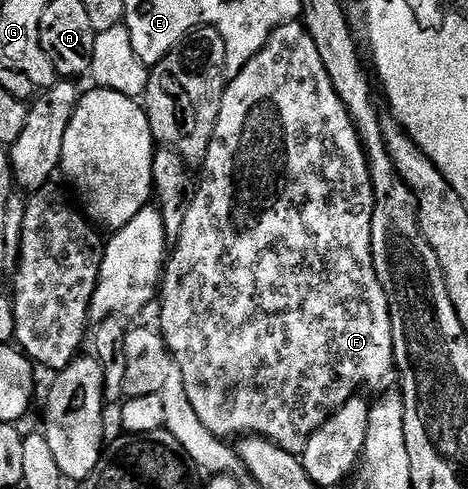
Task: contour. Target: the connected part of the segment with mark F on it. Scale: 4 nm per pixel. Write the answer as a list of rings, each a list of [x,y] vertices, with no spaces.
[[[301,22],[278,26],[264,49],[260,49],[260,53],[256,53],[256,57],[252,57],[252,61],[248,61],[248,65],[244,65],[244,69],[227,82],[218,124],[202,169],[202,179],[200,175],[182,232],[176,238],[178,248],[175,251],[173,248],[160,288],[161,334],[180,371],[182,367],[182,389],[186,398],[203,425],[216,438],[229,440],[230,435],[263,435],[273,443],[279,443],[285,451],[300,453],[308,445],[312,433],[327,423],[347,401],[355,398],[361,387],[385,388],[390,383],[390,374],[396,371],[390,302],[380,285],[372,257],[374,194],[366,148],[344,101],[332,85],[328,69],[320,57],[320,49],[316,49],[316,41],[312,41]]]

